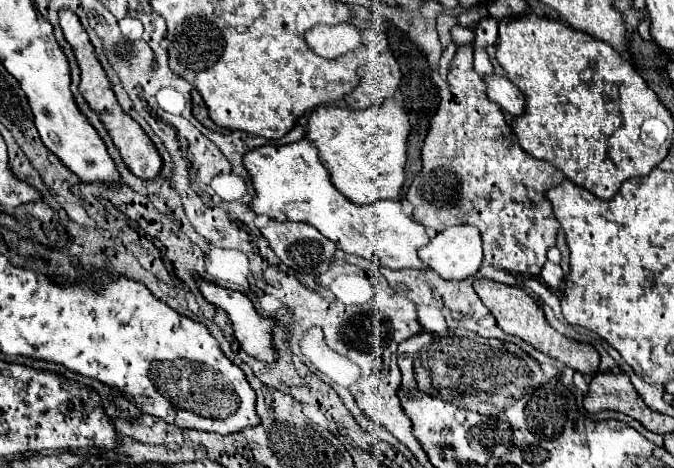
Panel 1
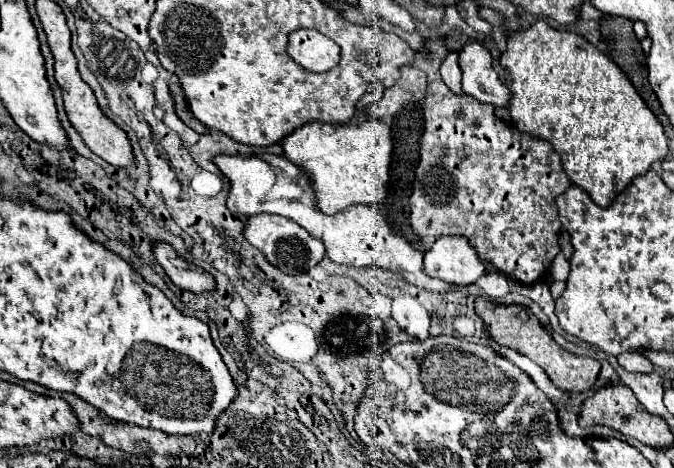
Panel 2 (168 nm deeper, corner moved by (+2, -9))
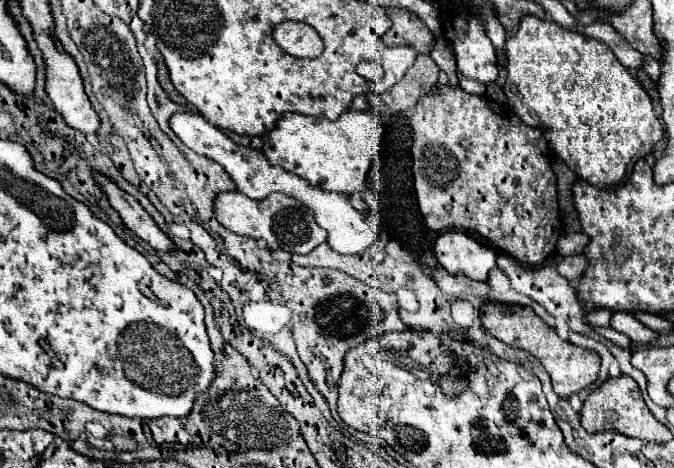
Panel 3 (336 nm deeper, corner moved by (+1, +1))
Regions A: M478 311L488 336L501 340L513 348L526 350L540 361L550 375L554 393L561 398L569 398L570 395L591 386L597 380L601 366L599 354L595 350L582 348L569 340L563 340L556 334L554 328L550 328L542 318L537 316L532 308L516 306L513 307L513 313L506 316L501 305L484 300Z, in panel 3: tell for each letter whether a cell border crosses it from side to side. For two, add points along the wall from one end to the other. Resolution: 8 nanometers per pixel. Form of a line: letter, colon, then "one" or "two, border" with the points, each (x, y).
A: one

